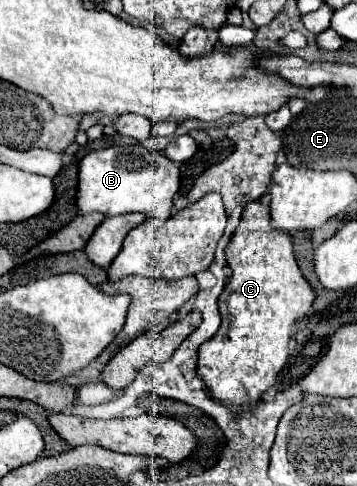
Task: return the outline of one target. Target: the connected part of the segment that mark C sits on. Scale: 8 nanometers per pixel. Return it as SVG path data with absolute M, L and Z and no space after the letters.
M262 200L246 204L240 226L226 246L226 262L232 270L232 278L218 300L222 326L218 328L218 334L214 334L214 338L204 342L198 350L198 374L202 376L206 388L212 392L214 400L230 406L250 406L260 400L260 396L276 382L290 355L288 344L292 326L298 316L308 314L316 294L296 264L292 236L270 226L270 208L262 204Z

